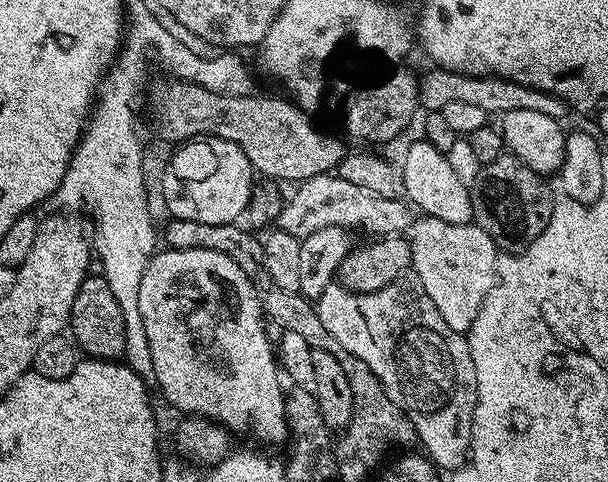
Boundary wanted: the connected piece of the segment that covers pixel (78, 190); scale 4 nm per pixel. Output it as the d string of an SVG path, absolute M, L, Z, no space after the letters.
M115 64L103 74L94 108L72 150L72 164L56 189L54 201L64 209L85 209L92 213L96 238L91 238L90 245L95 260L100 260L99 272L106 279L110 291L114 291L114 299L122 309L126 326L123 360L140 374L145 383L152 383L156 380L154 359L150 355L150 343L146 343L142 311L138 311L138 283L142 283L148 261L157 252L158 229L152 226L148 193L144 190L144 153L140 150L138 121L128 121L128 113L138 113L142 105L142 93L134 93L134 97L130 95L130 79L130 67Z

